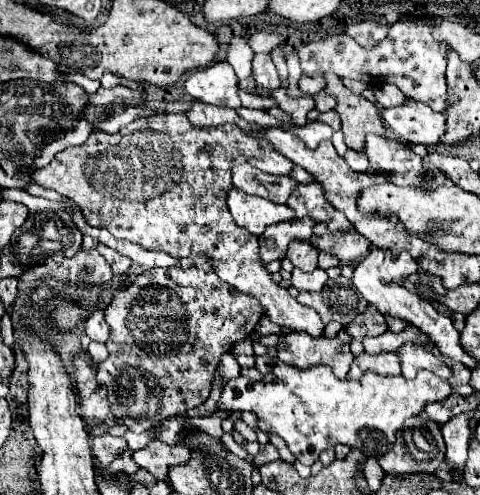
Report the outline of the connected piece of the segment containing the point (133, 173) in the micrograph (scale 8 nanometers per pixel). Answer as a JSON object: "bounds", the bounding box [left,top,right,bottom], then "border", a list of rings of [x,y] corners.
{"bounds":[33,112,325,337],"border":[[[164,112],[163,115],[149,119],[135,119],[133,123],[119,129],[117,135],[93,131],[83,145],[69,147],[57,153],[47,167],[33,171],[33,179],[41,187],[53,189],[59,195],[75,201],[75,205],[87,217],[89,225],[103,227],[117,239],[135,241],[143,249],[163,251],[179,259],[191,257],[193,253],[207,255],[217,277],[221,281],[227,281],[235,289],[257,297],[265,315],[275,325],[289,331],[305,331],[313,337],[323,337],[325,323],[321,321],[321,317],[311,307],[297,303],[287,293],[287,289],[281,289],[271,281],[271,273],[267,273],[265,265],[261,265],[261,259],[257,255],[257,237],[249,235],[249,231],[245,231],[243,227],[237,227],[235,219],[227,209],[225,195],[231,187],[231,169],[233,165],[247,161],[263,173],[273,175],[289,175],[289,171],[293,169],[293,165],[287,159],[281,159],[281,155],[277,155],[277,151],[273,151],[269,143],[253,139],[243,131],[237,131],[237,127],[197,129],[191,125],[186,112],[179,115]]]}

